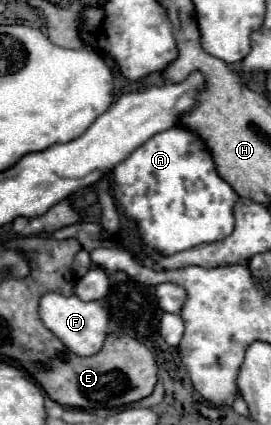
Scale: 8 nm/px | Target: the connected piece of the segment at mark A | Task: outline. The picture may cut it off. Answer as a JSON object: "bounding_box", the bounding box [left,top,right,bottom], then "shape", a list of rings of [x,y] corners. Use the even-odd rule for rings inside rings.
{"bounding_box":[113,126,237,256],"shape":[[[185,126],[155,134],[113,170],[113,194],[123,214],[137,224],[147,250],[171,256],[227,238],[233,232],[237,192],[217,174],[207,144]]]}

